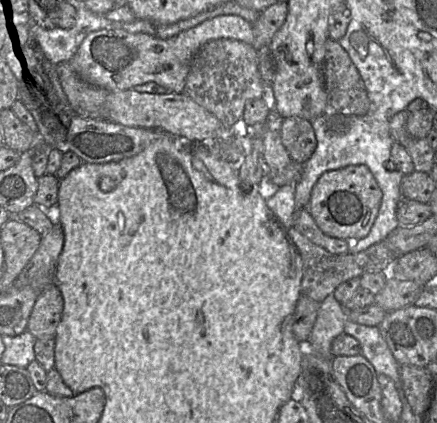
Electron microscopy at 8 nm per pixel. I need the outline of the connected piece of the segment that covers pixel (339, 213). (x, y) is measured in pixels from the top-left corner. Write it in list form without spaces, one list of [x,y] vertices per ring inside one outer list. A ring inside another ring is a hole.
[[[349,165],[324,172],[312,188],[308,211],[327,236],[354,242],[369,233],[379,211],[382,192],[366,165]]]

